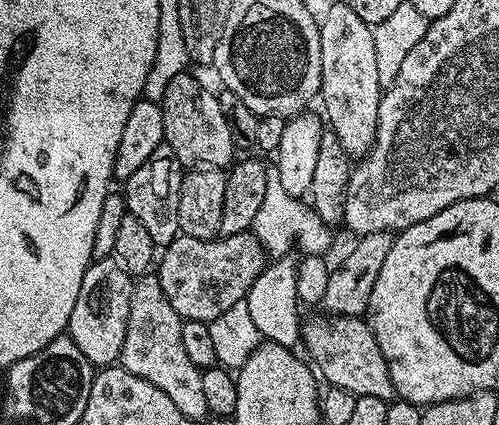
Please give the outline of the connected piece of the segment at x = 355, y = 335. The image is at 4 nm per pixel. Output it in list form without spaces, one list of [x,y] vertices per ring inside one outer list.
[[[319,312],[316,318],[311,318],[308,322],[306,319],[302,323],[301,342],[304,347],[307,345],[306,357],[321,378],[323,373],[328,387],[336,386],[356,396],[377,396],[388,400],[396,397],[385,356],[370,325],[362,317]]]

